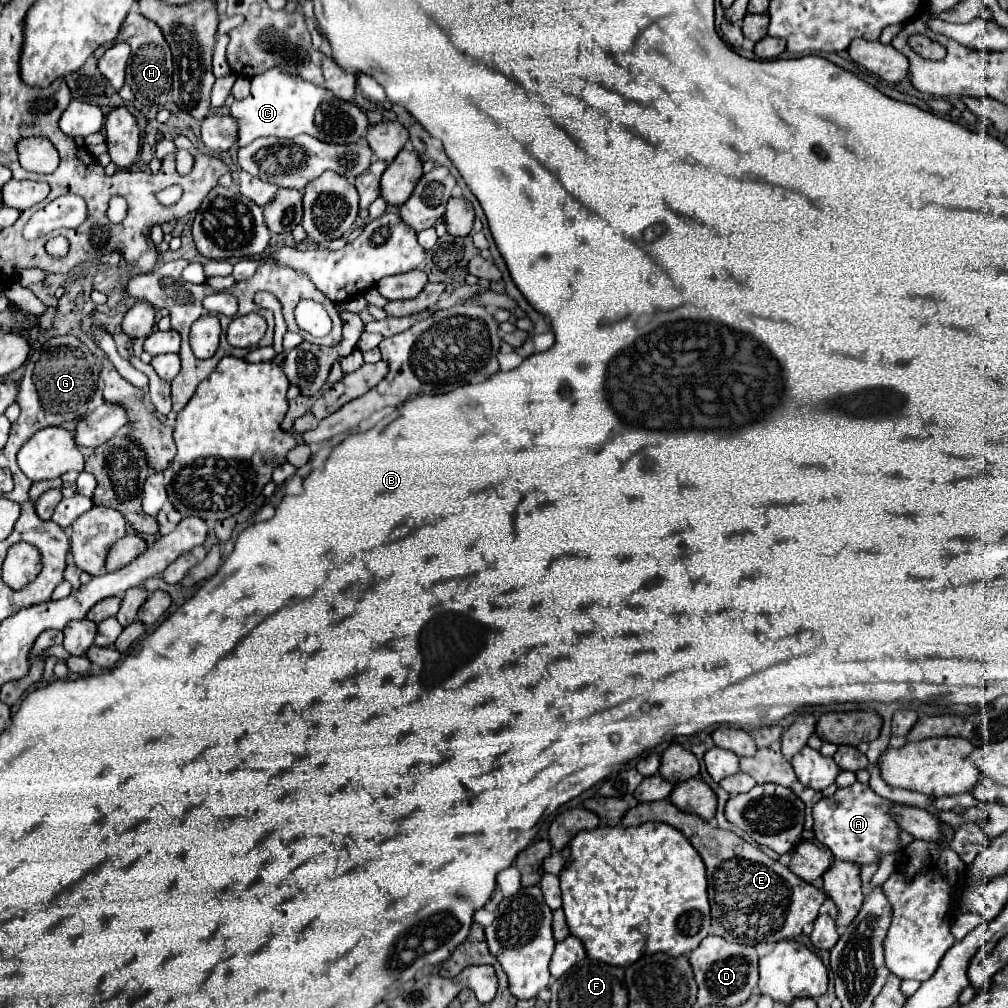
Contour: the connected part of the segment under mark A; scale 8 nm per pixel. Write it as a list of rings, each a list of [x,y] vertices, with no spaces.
[[[856,781],[850,787],[838,789],[832,797],[824,797],[814,805],[814,835],[826,845],[836,859],[852,861],[858,865],[874,863],[882,853],[892,853],[900,847],[898,831],[900,827],[890,817],[892,801],[878,797],[868,783]]]

